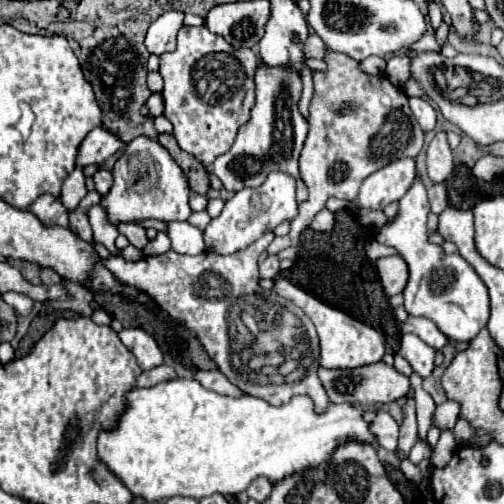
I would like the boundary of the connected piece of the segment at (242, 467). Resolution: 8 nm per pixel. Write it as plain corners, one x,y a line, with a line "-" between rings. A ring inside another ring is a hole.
172,379
150,389
136,387
126,399
128,409
122,413
118,427
110,433
104,431
98,437
98,457
134,493
134,497
144,497
148,503
176,495
198,501
212,493
238,495
258,477
278,483
302,469
316,469
330,461
334,449
346,441
378,445
370,431
370,423
364,419
368,409
378,411
378,407
364,409
362,405
352,403
330,403
322,413
316,413
314,401
306,395
292,397
288,403
274,407
268,401
246,393
242,393
240,399
214,393
204,389
196,379

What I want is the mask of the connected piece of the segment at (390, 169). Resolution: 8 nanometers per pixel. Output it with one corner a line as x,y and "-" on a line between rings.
404,157
392,161
364,179
356,201
364,209
384,209
388,203
400,201
400,197
414,183
414,177
416,177
414,159

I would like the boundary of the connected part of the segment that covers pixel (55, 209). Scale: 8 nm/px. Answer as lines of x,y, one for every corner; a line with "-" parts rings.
42,195
38,197
38,201
34,201
34,205
30,207
30,211
38,217
38,221
42,221
42,225
50,227
50,225
58,225
58,227
68,227
68,213
64,209
64,205
60,203
60,199
52,197
52,195

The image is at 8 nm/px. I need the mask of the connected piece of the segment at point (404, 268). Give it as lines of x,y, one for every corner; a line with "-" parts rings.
400,255
378,259
376,269
378,269
378,275
382,279
382,285
388,297
402,293
408,281
408,265

